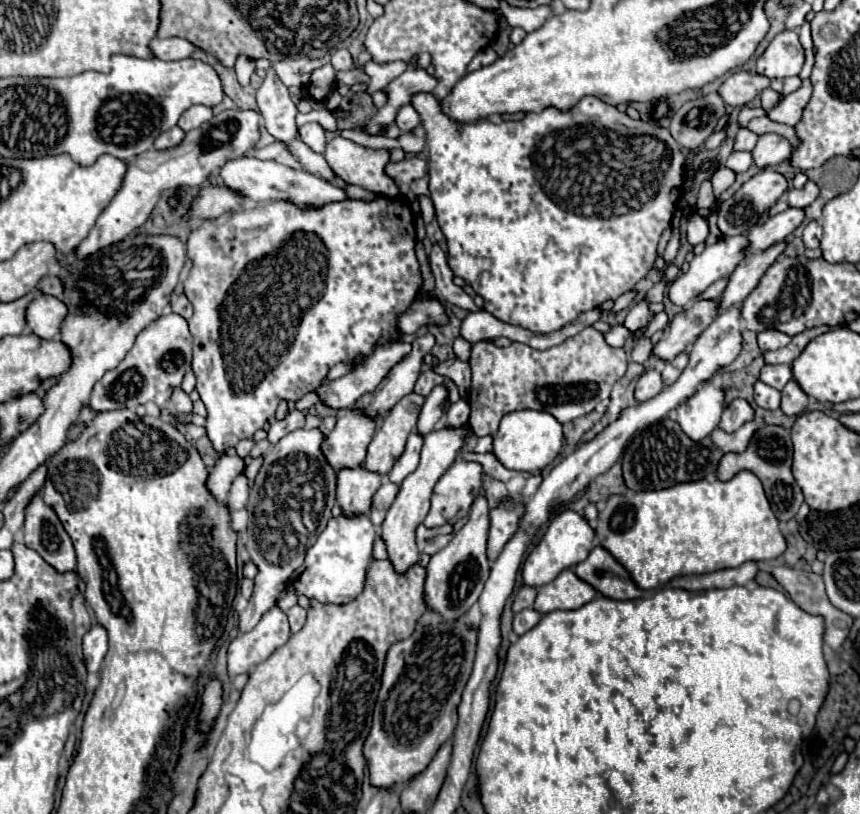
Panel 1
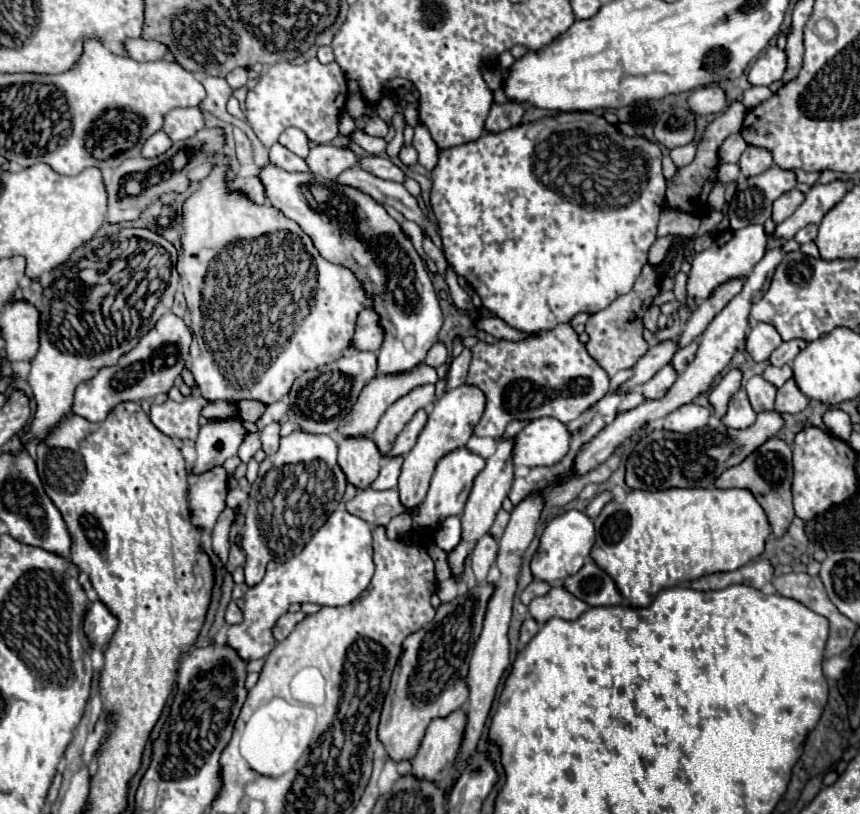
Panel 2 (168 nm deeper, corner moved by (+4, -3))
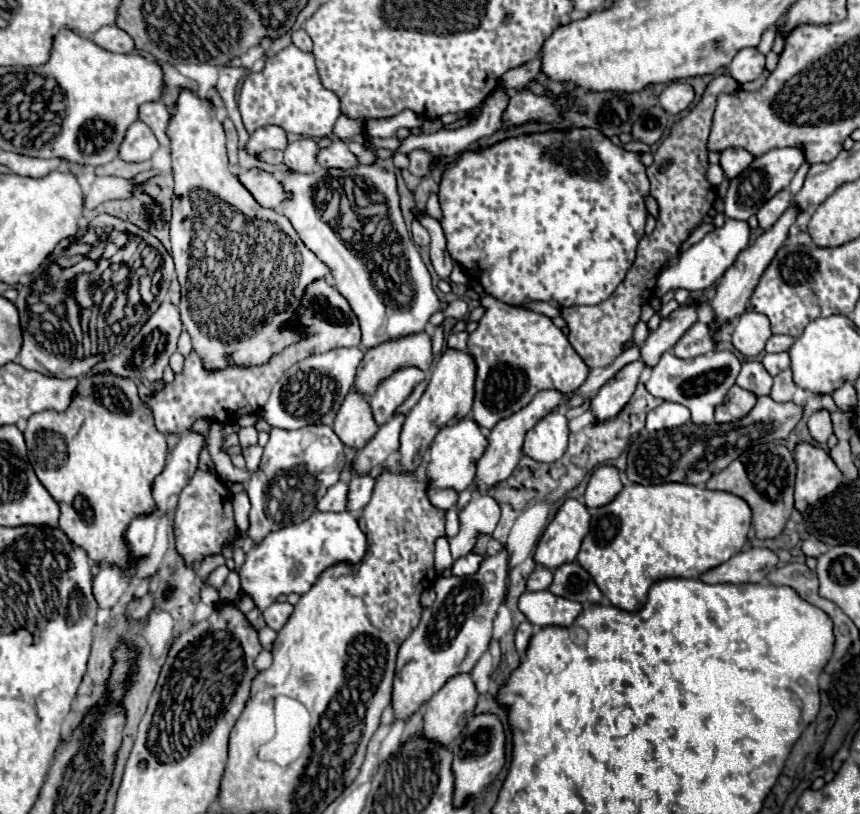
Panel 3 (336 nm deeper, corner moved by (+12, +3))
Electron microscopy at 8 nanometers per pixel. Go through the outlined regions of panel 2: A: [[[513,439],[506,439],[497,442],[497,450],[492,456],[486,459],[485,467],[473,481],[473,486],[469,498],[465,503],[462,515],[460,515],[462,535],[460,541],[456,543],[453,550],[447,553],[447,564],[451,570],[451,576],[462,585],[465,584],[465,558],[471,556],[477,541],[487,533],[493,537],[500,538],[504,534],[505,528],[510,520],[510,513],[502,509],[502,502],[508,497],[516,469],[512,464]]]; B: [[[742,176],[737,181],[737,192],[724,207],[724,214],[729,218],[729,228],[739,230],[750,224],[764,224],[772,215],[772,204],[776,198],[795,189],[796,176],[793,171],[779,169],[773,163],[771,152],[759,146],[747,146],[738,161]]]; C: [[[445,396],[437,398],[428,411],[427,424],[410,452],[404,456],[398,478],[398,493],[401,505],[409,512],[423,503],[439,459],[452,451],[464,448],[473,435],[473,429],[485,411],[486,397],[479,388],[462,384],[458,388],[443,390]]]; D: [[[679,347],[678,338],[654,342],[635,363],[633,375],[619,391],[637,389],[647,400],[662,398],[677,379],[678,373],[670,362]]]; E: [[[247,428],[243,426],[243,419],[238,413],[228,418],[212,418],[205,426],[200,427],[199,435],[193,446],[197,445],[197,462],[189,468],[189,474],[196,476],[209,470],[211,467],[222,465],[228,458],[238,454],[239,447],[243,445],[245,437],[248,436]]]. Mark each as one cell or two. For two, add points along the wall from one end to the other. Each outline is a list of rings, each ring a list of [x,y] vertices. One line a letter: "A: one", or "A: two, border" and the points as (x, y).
A: two, border (501, 509), (496, 512), (488, 529), (489, 532)
B: two, border (774, 165), (771, 165), (757, 175), (743, 177)
C: one
D: two, border (669, 363), (661, 367), (636, 388)
E: one

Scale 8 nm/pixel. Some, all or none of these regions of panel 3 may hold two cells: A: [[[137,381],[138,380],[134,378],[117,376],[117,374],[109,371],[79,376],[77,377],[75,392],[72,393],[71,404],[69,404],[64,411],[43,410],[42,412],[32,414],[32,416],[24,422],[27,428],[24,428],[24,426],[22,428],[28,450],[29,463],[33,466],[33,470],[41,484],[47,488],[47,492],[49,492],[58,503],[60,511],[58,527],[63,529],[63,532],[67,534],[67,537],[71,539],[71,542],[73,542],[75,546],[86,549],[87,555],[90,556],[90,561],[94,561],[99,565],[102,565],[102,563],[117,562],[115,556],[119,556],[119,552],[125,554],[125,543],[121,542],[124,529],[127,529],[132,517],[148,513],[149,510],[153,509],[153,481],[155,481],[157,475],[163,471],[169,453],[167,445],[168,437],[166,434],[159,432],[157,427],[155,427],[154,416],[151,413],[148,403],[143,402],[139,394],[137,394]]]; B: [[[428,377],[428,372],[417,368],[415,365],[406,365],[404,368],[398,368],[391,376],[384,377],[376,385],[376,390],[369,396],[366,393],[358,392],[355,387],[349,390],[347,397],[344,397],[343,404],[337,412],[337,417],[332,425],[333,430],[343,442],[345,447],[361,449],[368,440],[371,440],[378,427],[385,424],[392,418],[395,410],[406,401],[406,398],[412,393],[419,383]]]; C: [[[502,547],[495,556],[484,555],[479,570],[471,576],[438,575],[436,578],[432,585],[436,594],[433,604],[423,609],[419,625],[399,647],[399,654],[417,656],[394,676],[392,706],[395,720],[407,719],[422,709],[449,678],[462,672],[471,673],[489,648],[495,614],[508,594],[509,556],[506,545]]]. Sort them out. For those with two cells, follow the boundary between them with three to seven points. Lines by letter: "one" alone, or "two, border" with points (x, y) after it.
A: one
B: two, border (369, 396), (367, 398), (368, 404), (374, 420), (379, 425)
C: one

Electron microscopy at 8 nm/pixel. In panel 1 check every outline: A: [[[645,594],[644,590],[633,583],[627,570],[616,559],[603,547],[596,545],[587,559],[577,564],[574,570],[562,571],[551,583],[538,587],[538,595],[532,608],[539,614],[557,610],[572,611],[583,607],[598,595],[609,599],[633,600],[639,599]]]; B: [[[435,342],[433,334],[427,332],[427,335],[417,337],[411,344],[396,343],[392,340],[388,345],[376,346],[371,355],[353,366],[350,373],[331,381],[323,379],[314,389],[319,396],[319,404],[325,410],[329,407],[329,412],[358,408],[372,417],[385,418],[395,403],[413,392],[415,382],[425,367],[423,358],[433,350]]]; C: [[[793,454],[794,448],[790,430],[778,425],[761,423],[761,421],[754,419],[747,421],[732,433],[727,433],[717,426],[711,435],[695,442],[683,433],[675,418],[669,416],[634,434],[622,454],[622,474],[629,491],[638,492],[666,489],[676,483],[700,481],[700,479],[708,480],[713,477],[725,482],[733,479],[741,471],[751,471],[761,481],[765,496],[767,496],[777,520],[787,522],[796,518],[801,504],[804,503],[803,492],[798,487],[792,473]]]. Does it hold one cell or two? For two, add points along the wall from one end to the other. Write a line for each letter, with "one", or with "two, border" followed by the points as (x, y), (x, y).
A: two, border (574, 570), (580, 578), (599, 594)
B: two, border (410, 344), (410, 351), (354, 407)
C: two, border (761, 423), (742, 452), (727, 452), (719, 460), (714, 476)

